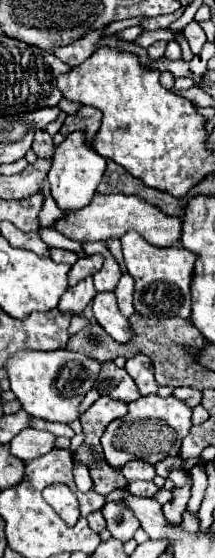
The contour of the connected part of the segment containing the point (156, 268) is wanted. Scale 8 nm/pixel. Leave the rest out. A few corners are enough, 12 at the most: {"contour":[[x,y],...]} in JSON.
{"contour":[[126,233],[144,317],[190,317],[196,255]]}

